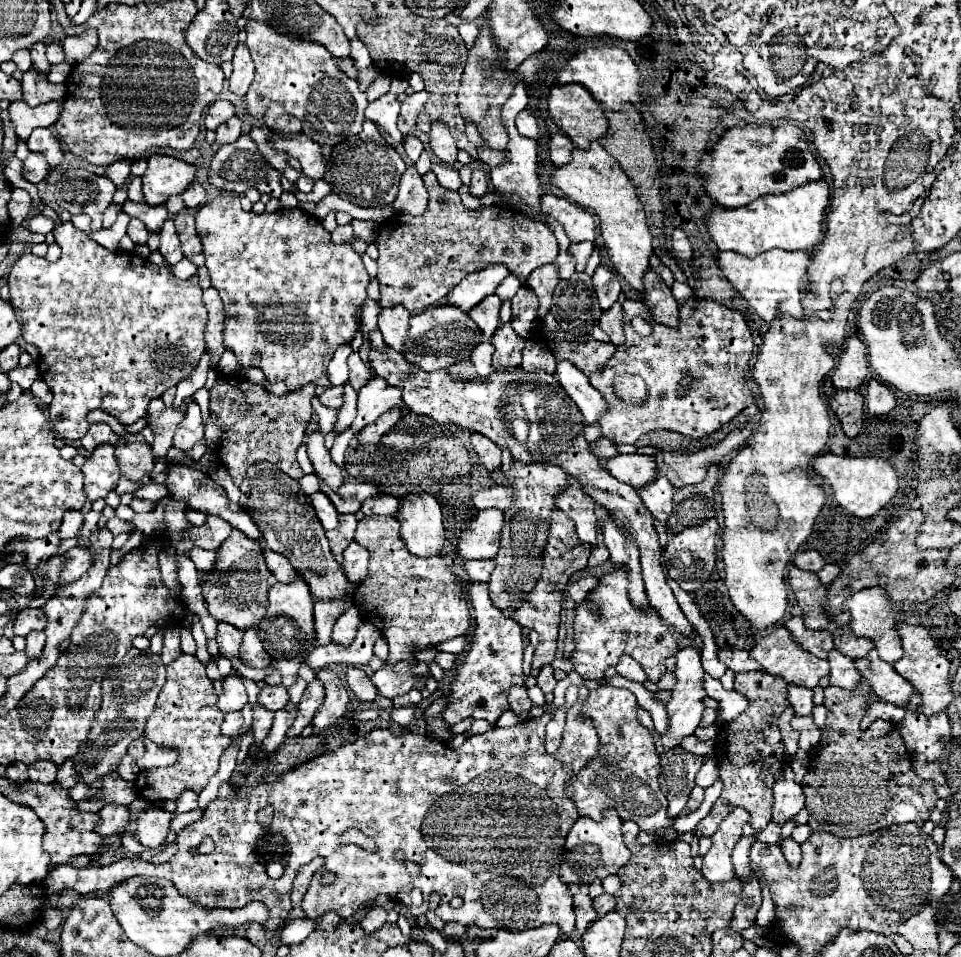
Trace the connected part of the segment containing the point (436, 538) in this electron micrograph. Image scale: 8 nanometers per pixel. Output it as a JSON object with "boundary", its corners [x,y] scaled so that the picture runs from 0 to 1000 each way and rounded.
{"boundary":[[[426,516],[417,520],[413,535],[417,545],[417,562],[430,581],[457,581],[463,568],[463,548],[457,525],[444,516]]]}

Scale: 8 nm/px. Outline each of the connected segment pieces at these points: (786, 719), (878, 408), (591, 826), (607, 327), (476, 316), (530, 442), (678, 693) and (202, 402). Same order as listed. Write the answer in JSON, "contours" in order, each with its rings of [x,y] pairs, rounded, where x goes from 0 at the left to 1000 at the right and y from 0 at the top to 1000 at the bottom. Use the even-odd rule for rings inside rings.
{"contours":[[[[819,740],[819,742],[813,746],[813,750],[811,750],[811,763],[813,763],[815,775],[817,775],[817,788],[819,788],[821,792],[827,792],[827,788],[829,788],[829,784],[831,784],[831,765],[821,759],[821,754],[823,754],[825,748],[827,748],[827,744],[825,744],[823,740]]],[[[904,397],[902,399],[902,428],[904,428],[904,433],[917,435],[917,433],[923,433],[929,424],[931,424],[929,410],[915,397]]],[[[634,844],[630,846],[625,859],[619,859],[607,853],[596,861],[596,865],[590,871],[582,913],[584,913],[584,920],[588,920],[590,924],[594,922],[615,924],[619,917],[627,920],[634,913],[642,913],[642,909],[655,901],[655,894],[657,890],[650,884],[646,874],[646,855],[642,853],[640,844]]],[[[642,316],[634,326],[627,326],[625,334],[623,334],[625,345],[636,353],[636,357],[640,362],[650,359],[650,347],[648,347],[648,322]]],[[[511,307],[511,309],[503,311],[494,322],[488,324],[488,330],[503,345],[505,351],[513,351],[513,347],[517,345],[517,341],[519,341],[519,322],[521,322],[519,309]]],[[[403,364],[401,368],[386,366],[384,376],[392,389],[392,393],[401,395],[407,403],[411,403],[417,412],[421,422],[434,431],[451,437],[453,441],[461,443],[467,439],[467,443],[473,443],[488,451],[498,451],[513,460],[519,468],[530,468],[536,481],[542,481],[544,485],[580,485],[590,495],[598,497],[607,512],[627,531],[638,535],[642,545],[646,550],[655,550],[659,556],[659,564],[667,575],[667,598],[671,606],[671,619],[675,625],[675,631],[686,639],[686,644],[692,648],[692,652],[700,654],[704,660],[713,665],[721,665],[721,656],[713,642],[709,639],[688,591],[688,571],[684,556],[680,552],[680,539],[675,539],[673,531],[669,529],[663,512],[655,506],[642,504],[621,481],[621,476],[615,472],[613,462],[607,454],[607,435],[602,426],[596,422],[596,418],[588,412],[584,401],[580,399],[578,391],[571,389],[546,389],[542,382],[534,385],[534,389],[513,389],[505,395],[494,397],[473,397],[467,389],[455,387],[455,389],[440,389],[436,385],[430,385],[424,389],[424,376]],[[548,433],[555,433],[555,454],[550,454],[550,439]],[[542,443],[548,443],[548,456],[540,458]]],[[[713,675],[709,677],[704,683],[704,698],[702,698],[702,706],[704,706],[704,717],[700,719],[700,729],[698,734],[692,738],[694,740],[694,748],[696,748],[696,754],[698,754],[698,763],[694,767],[688,769],[690,773],[690,784],[698,784],[707,777],[707,773],[711,769],[717,769],[723,765],[723,761],[727,759],[727,752],[732,748],[732,742],[734,742],[734,719],[732,719],[732,696],[729,696],[729,683],[723,675]]],[[[209,405],[207,406],[201,414],[200,414],[201,419],[205,420],[207,424],[209,425],[209,431],[211,435],[211,444],[214,444],[215,437],[217,436],[219,433],[219,427],[217,425],[217,418],[219,418],[219,411],[215,406]]]]}

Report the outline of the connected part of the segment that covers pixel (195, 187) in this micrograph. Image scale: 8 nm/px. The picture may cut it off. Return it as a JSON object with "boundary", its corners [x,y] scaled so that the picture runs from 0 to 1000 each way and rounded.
{"boundary":[[[201,190],[201,192],[188,203],[190,211],[195,213],[195,217],[205,217],[205,215],[209,215],[209,213],[213,211],[213,205],[215,205],[215,201],[213,201],[213,196],[211,196],[207,190]]]}

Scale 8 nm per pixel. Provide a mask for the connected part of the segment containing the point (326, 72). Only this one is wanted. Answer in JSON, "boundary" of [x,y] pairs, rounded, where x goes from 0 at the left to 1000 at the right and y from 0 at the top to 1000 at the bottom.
{"boundary":[[[259,21],[255,27],[257,33],[257,50],[261,52],[263,65],[265,65],[265,84],[259,92],[259,96],[255,98],[255,107],[257,107],[257,119],[261,123],[272,125],[280,113],[282,107],[290,107],[301,119],[309,121],[317,132],[315,138],[328,146],[330,150],[342,150],[349,153],[351,148],[369,142],[376,138],[376,130],[380,125],[378,117],[382,113],[382,102],[380,98],[374,94],[371,84],[365,84],[357,73],[353,73],[351,63],[342,56],[342,52],[336,46],[330,44],[319,44],[307,38],[299,38],[288,33],[288,29],[284,31],[284,25],[280,23],[272,23],[272,21]]]}

